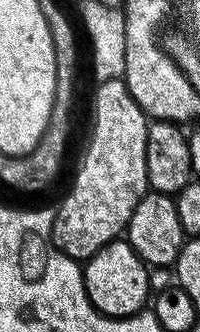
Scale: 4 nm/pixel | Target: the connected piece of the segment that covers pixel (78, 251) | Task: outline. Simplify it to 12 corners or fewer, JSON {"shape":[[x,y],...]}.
{"shape":[[125,80],[95,89],[50,228],[79,263],[123,236],[148,192],[146,114]]}

